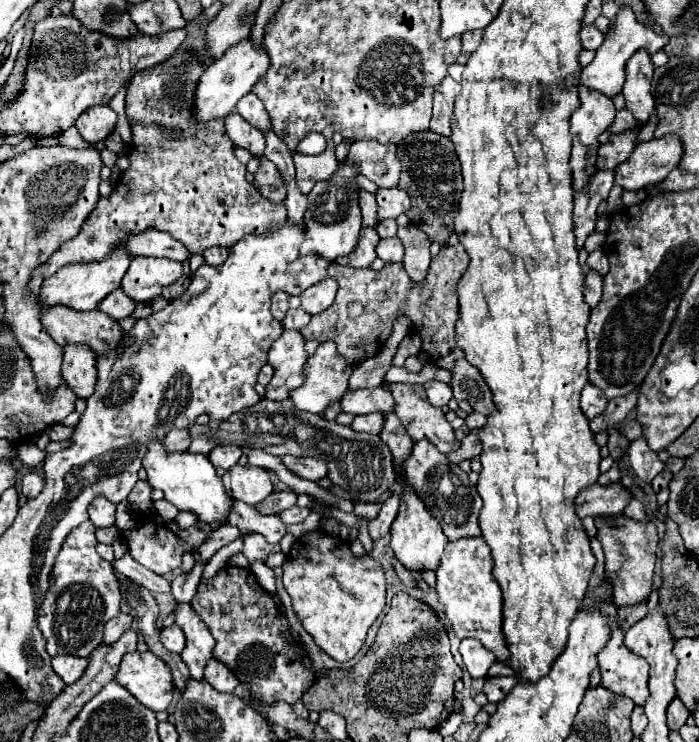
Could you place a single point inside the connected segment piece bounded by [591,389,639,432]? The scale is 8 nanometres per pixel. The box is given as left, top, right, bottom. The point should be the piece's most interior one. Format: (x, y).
(615, 412)

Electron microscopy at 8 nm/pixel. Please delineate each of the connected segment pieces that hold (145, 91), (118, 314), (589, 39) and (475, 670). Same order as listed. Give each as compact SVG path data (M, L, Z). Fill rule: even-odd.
M181 46L165 62L141 70L137 72L137 76L133 76L133 80L129 82L125 106L133 132L133 138L127 146L129 168L123 170L111 196L99 198L97 208L89 214L89 220L85 220L81 232L73 240L67 240L45 264L41 264L41 268L37 268L37 272L33 272L33 292L39 294L41 282L53 276L65 264L101 262L113 250L123 248L127 236L141 234L149 228L169 232L173 238L181 240L193 254L203 254L211 246L231 248L247 234L265 232L265 228L281 224L281 218L285 216L285 206L269 204L269 200L257 194L257 188L253 188L253 184L245 180L245 164L241 164L233 154L233 142L225 132L225 120L213 120L211 124L199 124L193 120L193 94L197 90L201 72L205 70L207 64L203 64L201 54L195 54L193 50L185 50ZM165 130L177 132L179 138L167 138Z
M117 288L117 290L113 290L113 292L99 304L99 310L105 312L105 314L109 314L109 316L113 316L113 318L117 318L117 320L123 320L123 318L127 318L127 316L133 314L135 306L137 306L137 302L131 300L121 288Z
M593 24L591 26L583 26L581 28L581 42L583 42L583 48L587 50L597 50L605 40L605 32L597 30Z
M465 638L461 640L459 652L463 656L463 662L473 678L485 678L489 666L495 662L495 654L489 652L479 640Z

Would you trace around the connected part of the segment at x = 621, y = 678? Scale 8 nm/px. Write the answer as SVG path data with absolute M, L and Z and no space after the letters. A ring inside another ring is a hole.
M601 602L599 604L599 610L603 616L607 616L607 624L611 628L611 638L609 642L605 644L605 648L599 652L599 668L601 668L601 684L605 684L605 688L617 692L617 694L625 694L629 696L635 704L645 704L645 700L649 698L649 688L647 688L647 680L649 680L649 664L627 650L623 638L623 630L619 628L619 622L617 622L617 606L613 602Z

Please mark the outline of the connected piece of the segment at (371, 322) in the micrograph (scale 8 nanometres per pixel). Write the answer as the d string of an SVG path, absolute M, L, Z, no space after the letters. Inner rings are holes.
M443 246L437 256L433 256L429 272L425 280L415 282L407 276L402 262L386 263L381 272L367 268L351 268L341 264L329 266L329 276L339 282L339 292L325 312L313 318L309 328L303 328L303 336L317 338L319 342L333 340L341 350L341 356L347 364L355 366L355 362L363 362L371 356L377 356L393 332L393 322L397 316L407 316L415 330L421 336L423 352L431 354L431 362L439 364L439 368L449 370L455 358L463 358L455 344L455 322L459 318L459 302L457 302L457 282L467 270L467 252L457 246Z

